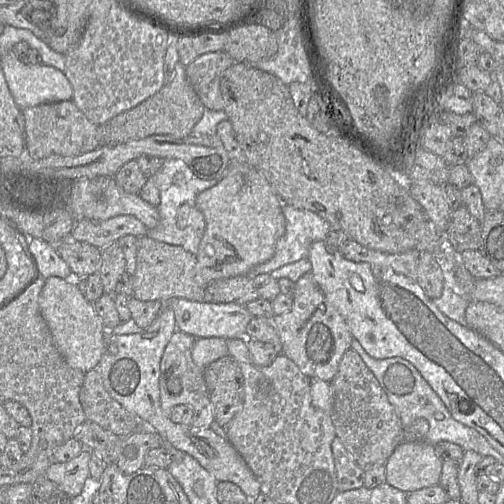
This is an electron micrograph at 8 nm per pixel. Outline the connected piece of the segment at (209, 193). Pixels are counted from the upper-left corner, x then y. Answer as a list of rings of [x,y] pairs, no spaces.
[[[251,167],[246,176],[239,173],[226,174],[215,186],[199,193],[195,205],[203,213],[206,222],[205,233],[196,254],[198,282],[205,285],[222,278],[246,275],[259,264],[268,261],[286,231],[281,199],[266,178]]]

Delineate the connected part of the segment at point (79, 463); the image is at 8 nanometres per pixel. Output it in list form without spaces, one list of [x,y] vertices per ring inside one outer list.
[[[84,449],[77,457],[68,462],[52,463],[44,476],[55,482],[70,497],[78,496],[90,476],[90,458],[91,451]]]

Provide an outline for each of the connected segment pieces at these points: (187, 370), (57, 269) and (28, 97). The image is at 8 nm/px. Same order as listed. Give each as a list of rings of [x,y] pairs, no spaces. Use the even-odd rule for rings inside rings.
[[[177,330],[173,333],[160,362],[160,403],[164,415],[168,418],[177,405],[191,406],[194,411],[192,426],[209,428],[215,419],[204,379],[204,368],[198,367],[192,359],[195,341],[196,338],[187,333]]]
[[[29,238],[29,250],[36,261],[37,274],[47,279],[56,276],[62,279],[73,279],[73,273],[68,264],[57,251],[56,244],[51,244],[42,238]]]
[[[8,51],[3,53],[2,71],[21,110],[73,98],[71,83],[64,72],[55,67],[22,62],[12,51]]]

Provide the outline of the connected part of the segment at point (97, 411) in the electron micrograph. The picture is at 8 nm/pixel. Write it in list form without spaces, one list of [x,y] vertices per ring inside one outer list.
[[[97,369],[85,373],[79,398],[86,420],[121,437],[139,429],[140,420],[111,397]]]

